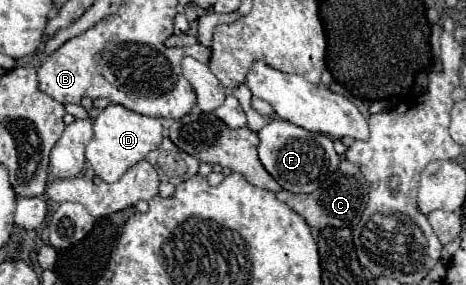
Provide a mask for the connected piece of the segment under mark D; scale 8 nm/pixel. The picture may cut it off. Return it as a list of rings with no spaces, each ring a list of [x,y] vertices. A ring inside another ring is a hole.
[[[110,104],[94,118],[94,138],[86,148],[86,162],[100,180],[116,182],[130,166],[146,160],[148,152],[156,150],[165,137],[160,118],[132,112],[120,104]]]

